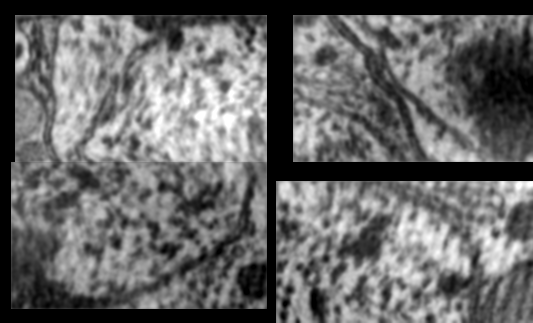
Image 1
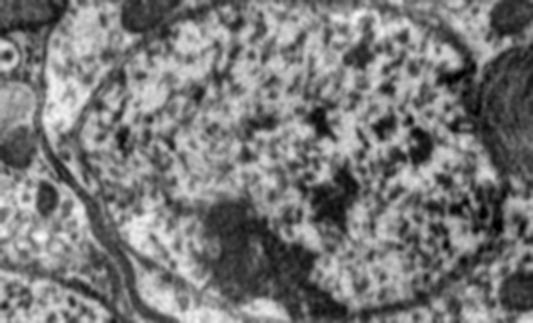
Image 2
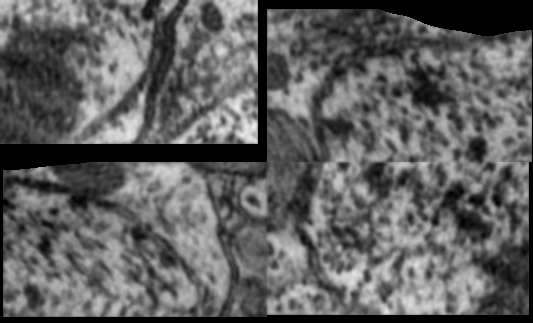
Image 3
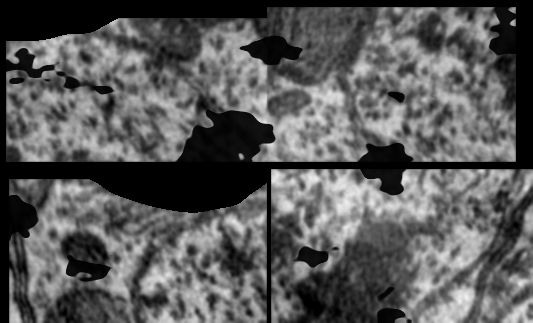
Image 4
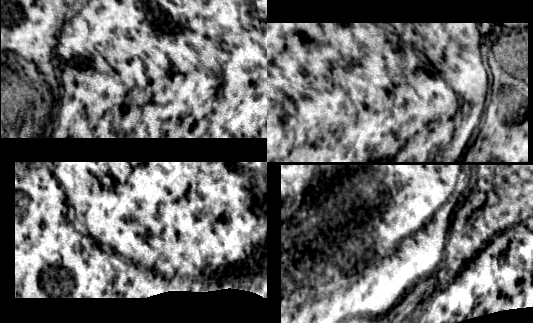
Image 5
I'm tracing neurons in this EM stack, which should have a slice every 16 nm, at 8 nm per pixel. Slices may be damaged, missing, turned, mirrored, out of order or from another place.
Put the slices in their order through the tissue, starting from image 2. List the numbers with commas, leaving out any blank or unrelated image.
2, 4, 3, 1, 5

